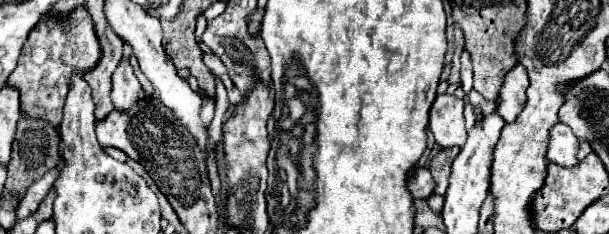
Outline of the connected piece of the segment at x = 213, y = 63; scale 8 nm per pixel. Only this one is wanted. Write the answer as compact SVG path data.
M205 51L205 53L203 53L203 61L205 61L205 65L213 71L213 75L215 75L215 77L219 77L219 79L223 81L223 85L225 85L225 89L227 89L227 91L232 89L233 81L229 79L227 69L225 69L225 65L219 61L219 57L215 57L211 51Z

